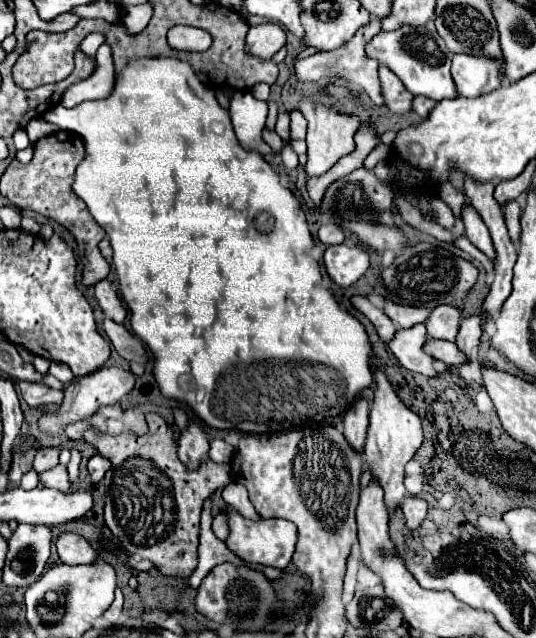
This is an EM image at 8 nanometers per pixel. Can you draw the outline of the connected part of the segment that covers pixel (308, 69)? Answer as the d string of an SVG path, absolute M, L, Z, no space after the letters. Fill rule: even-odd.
M372 18L366 26L362 26L362 30L358 30L358 34L350 40L350 44L346 44L346 48L338 48L336 52L326 52L326 54L314 54L310 58L298 60L294 64L294 78L300 82L312 82L312 80L320 80L320 78L346 78L348 82L356 84L358 88L362 88L376 104L382 104L382 94L380 94L380 80L378 80L378 62L366 58L364 54L364 46L366 42L380 32L380 18Z

